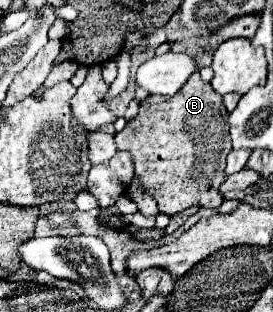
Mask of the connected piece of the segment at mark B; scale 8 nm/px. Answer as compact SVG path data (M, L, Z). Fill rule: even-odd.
M193 73L187 83L173 95L149 95L141 101L139 115L115 133L117 149L133 155L135 175L145 187L161 213L175 215L193 205L217 209L223 201L219 185L225 179L223 165L231 151L229 113L219 93L205 83L199 73Z

